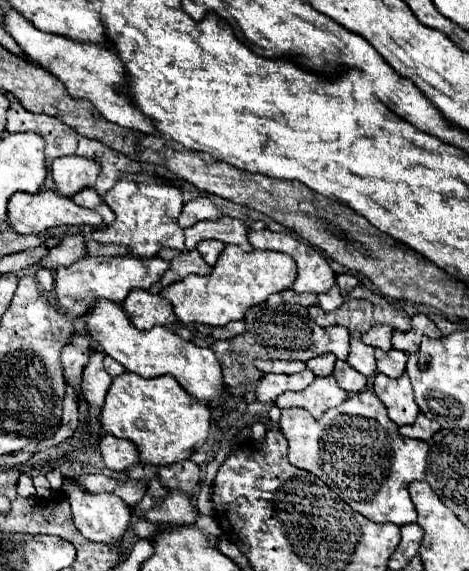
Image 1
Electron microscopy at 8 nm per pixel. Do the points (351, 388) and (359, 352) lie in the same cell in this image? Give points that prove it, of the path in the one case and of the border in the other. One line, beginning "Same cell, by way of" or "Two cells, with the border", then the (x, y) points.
Two cells, with the border (346, 361), (352, 368), (355, 368), (360, 374), (363, 374), (370, 380)

